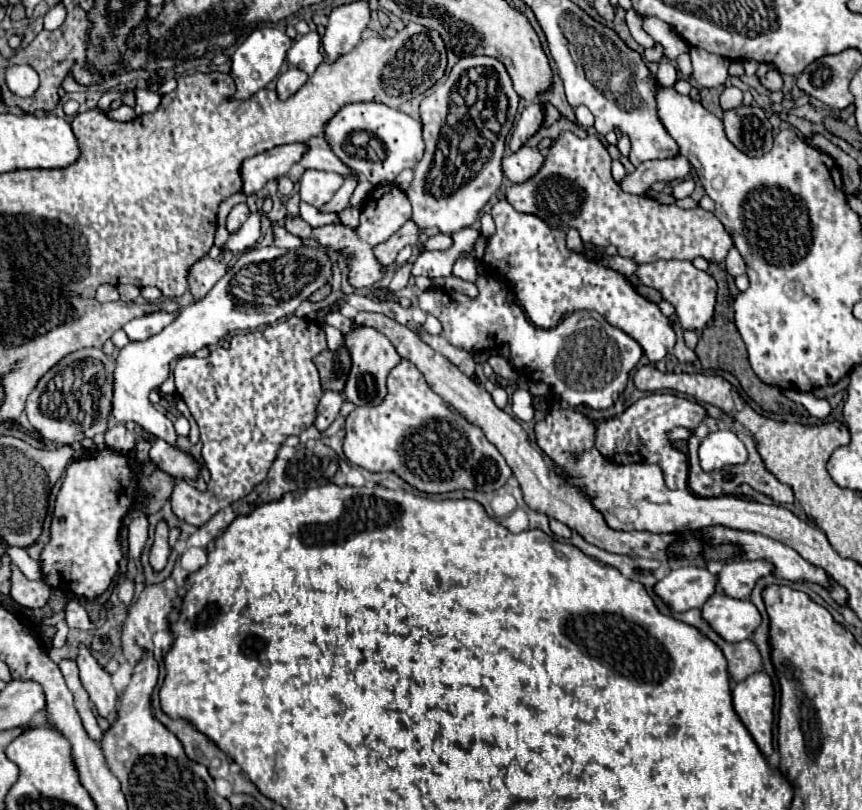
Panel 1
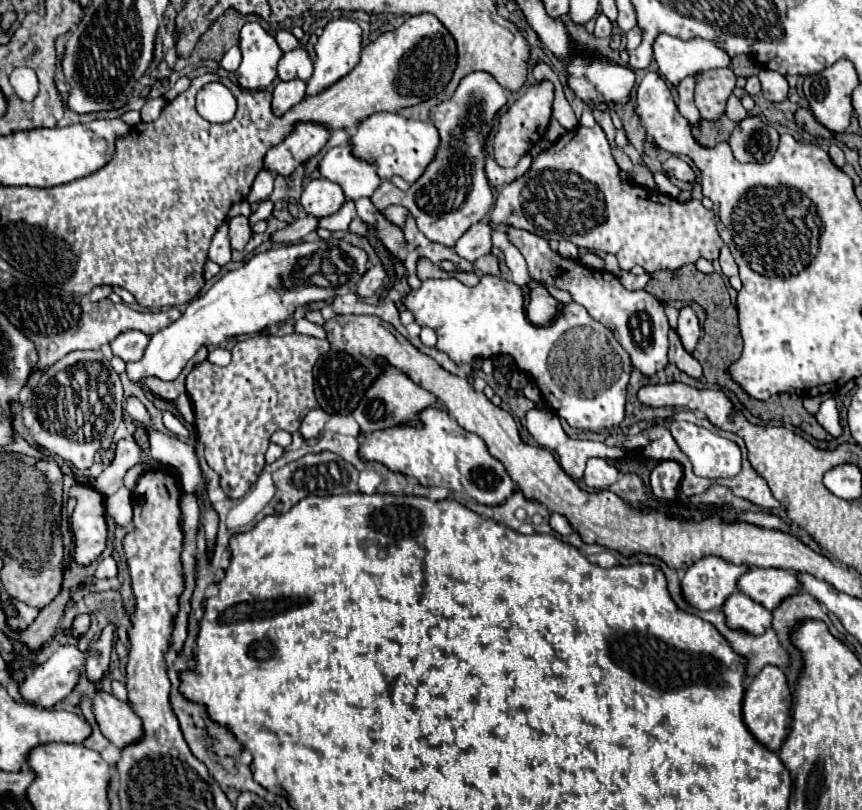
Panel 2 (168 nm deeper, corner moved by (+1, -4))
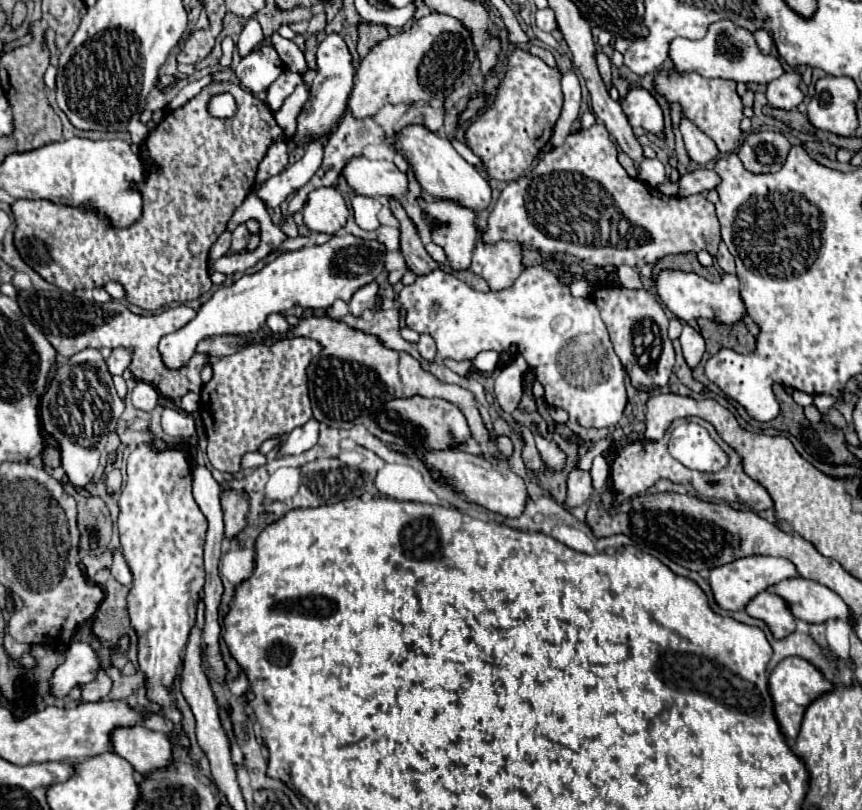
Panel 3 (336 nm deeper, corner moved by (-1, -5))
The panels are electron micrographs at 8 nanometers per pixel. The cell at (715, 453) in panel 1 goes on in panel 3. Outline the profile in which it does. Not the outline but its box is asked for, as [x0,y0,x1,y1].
[668,422,728,472]

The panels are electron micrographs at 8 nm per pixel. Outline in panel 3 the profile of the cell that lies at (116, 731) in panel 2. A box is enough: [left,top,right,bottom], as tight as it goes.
[110,724,172,774]

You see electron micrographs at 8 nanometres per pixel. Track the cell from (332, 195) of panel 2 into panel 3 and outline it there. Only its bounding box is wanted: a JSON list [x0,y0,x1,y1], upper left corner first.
[302,186,348,234]

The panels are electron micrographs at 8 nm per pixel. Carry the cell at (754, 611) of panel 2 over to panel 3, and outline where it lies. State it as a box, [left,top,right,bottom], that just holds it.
[744,592,796,638]

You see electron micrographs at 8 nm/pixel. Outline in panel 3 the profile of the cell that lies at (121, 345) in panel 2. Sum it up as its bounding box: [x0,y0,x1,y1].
[106,348,132,374]

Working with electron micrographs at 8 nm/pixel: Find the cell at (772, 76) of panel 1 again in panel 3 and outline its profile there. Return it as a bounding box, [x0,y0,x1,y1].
[766,72,804,110]

